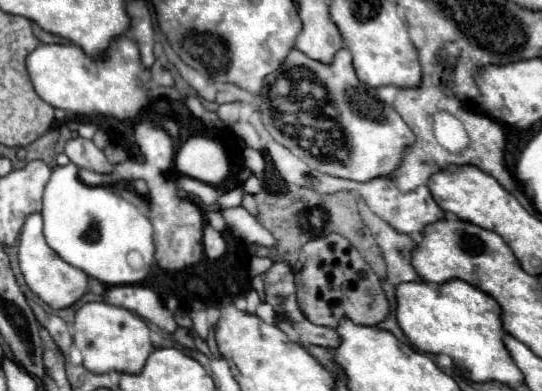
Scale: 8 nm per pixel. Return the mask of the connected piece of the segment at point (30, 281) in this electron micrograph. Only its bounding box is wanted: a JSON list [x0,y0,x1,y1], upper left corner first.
[19,214,89,310]

